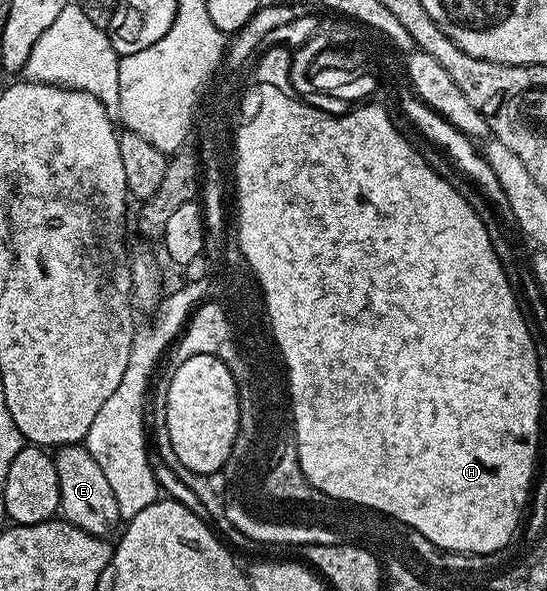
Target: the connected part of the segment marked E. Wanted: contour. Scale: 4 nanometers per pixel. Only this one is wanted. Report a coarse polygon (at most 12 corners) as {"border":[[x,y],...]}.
{"border":[[82,444],[53,458],[62,520],[101,538],[117,495]]}

